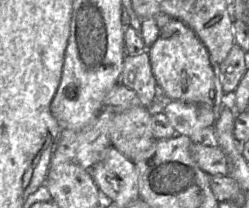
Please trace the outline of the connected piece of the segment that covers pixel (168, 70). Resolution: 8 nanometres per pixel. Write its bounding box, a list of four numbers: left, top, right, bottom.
[146,19,215,105]

